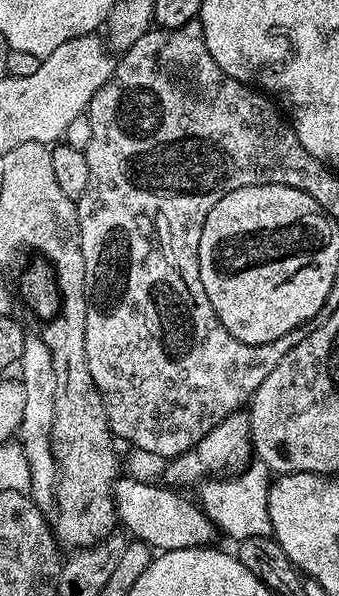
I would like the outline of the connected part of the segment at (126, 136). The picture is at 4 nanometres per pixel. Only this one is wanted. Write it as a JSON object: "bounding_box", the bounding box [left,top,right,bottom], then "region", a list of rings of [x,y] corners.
{"bounding_box":[76,19,311,458],"region":[[[199,19],[177,28],[153,27],[142,34],[142,38],[138,38],[138,42],[134,42],[134,46],[127,48],[117,59],[111,78],[96,91],[86,114],[90,118],[90,146],[84,149],[84,153],[86,162],[90,162],[90,186],[86,186],[86,194],[76,201],[82,258],[86,262],[86,366],[90,366],[90,378],[94,378],[94,386],[98,386],[104,399],[113,437],[121,441],[124,439],[128,446],[141,448],[150,454],[165,458],[181,456],[186,450],[194,448],[199,440],[206,438],[206,434],[210,434],[210,430],[214,430],[214,426],[221,424],[226,417],[241,411],[251,401],[258,386],[266,382],[270,370],[274,370],[284,355],[309,334],[309,329],[301,326],[274,342],[247,344],[238,342],[238,338],[234,338],[234,334],[220,324],[214,306],[210,306],[210,298],[206,298],[206,290],[202,290],[198,270],[198,242],[202,238],[202,226],[206,226],[206,214],[210,214],[210,210],[214,210],[226,194],[242,190],[242,186],[281,184],[297,188],[300,185],[298,170],[308,168],[311,155],[302,142],[298,142],[295,128],[267,95],[230,78],[220,69],[218,62],[210,58]]]}

